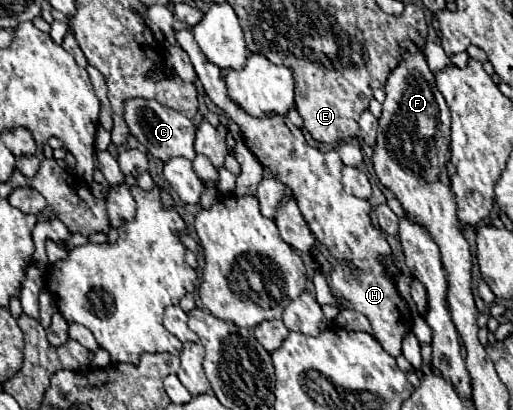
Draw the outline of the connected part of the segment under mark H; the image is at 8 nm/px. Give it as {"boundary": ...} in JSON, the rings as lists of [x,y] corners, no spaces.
{"boundary":[[[181,28],[175,32],[177,44],[189,54],[195,72],[207,92],[207,96],[223,108],[229,118],[241,128],[243,140],[247,148],[255,154],[255,158],[273,170],[277,180],[287,184],[293,190],[293,196],[299,204],[299,210],[303,214],[303,220],[311,234],[315,236],[315,246],[311,250],[311,256],[317,264],[317,270],[325,274],[327,284],[337,298],[339,308],[355,310],[363,316],[367,316],[373,336],[379,340],[379,344],[391,354],[401,354],[401,340],[405,334],[411,332],[413,316],[407,302],[401,298],[393,276],[387,272],[383,256],[393,258],[393,250],[389,242],[385,240],[385,234],[377,230],[369,220],[369,202],[349,196],[341,188],[341,170],[343,162],[335,150],[321,152],[317,148],[311,148],[301,130],[289,124],[285,116],[265,116],[265,118],[253,118],[249,116],[239,104],[235,104],[229,94],[225,80],[221,76],[221,70],[217,66],[209,66],[205,58],[201,58],[201,50],[197,50],[197,42],[189,28]]]}

